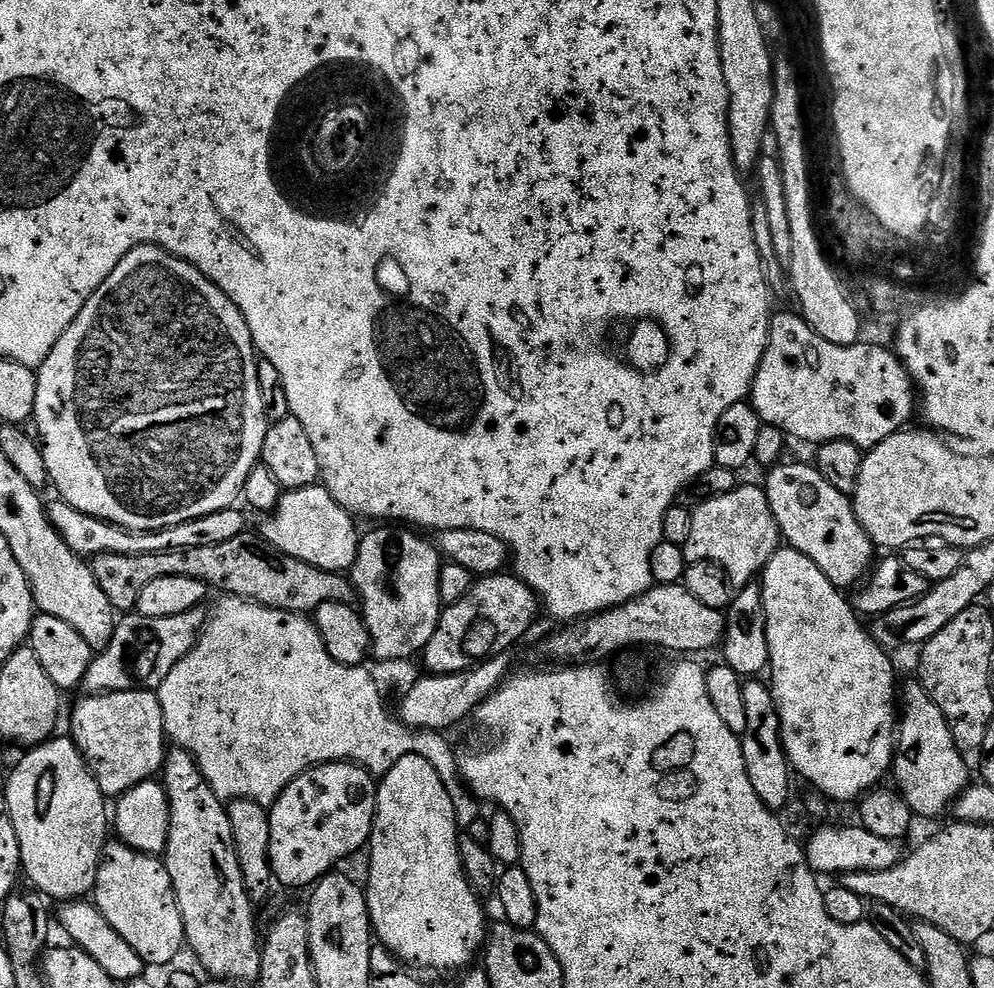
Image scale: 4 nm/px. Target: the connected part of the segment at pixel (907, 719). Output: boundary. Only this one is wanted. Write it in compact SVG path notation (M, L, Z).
M912 682L912 684L903 685L902 688L902 715L898 720L898 735L896 738L896 755L894 757L894 777L896 776L896 784L895 787L898 789L900 797L904 799L907 804L910 806L910 810L912 811L913 817L920 818L920 816L925 816L926 819L932 820L935 816L940 816L944 811L951 809L953 805L956 803L956 799L966 791L970 786L970 779L968 780L968 764L966 761L965 753L960 751L960 747L956 745L954 742L954 738L952 737L952 731L950 730L950 726L946 722L946 718L942 714L942 710L938 710L938 706L935 702L930 698L930 694L927 690L921 686L918 682Z

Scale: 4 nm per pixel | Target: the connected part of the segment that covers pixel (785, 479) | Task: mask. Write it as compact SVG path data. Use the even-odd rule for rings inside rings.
M788 463L775 465L767 473L766 483L770 510L780 527L781 537L791 547L806 554L806 558L810 558L810 562L830 578L835 588L848 590L851 584L859 585L874 567L874 545L858 522L851 499L834 490L834 486L830 486L830 482L826 482L824 475L811 463Z

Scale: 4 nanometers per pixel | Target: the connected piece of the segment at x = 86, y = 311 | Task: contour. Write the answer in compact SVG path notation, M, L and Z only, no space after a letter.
M141 244L139 248L128 252L126 258L122 258L122 262L118 262L118 266L114 266L114 270L108 275L106 282L102 282L102 286L98 286L98 290L94 290L92 297L82 306L78 318L74 318L74 322L68 327L66 334L62 334L62 338L58 338L50 358L46 358L46 362L36 373L38 398L36 399L34 425L36 424L37 429L35 428L35 431L38 433L39 443L44 450L46 470L51 487L53 489L56 487L60 491L57 492L59 499L65 500L70 506L74 506L74 510L78 510L82 514L90 514L94 518L105 520L111 524L117 524L120 528L127 528L129 532L162 530L166 526L178 526L182 522L190 522L194 518L202 518L206 514L214 514L223 508L233 507L241 499L246 478L264 455L264 443L270 427L266 414L262 410L262 393L258 391L257 363L258 353L256 347L252 344L252 335L246 326L246 318L242 318L238 306L234 306L234 302L230 302L230 298L226 298L226 294L222 294L222 290L218 290L218 286L214 286L214 282L206 279L193 264L188 264L185 260L178 259L177 256L171 256L170 253L162 251L161 248L155 248L153 244Z

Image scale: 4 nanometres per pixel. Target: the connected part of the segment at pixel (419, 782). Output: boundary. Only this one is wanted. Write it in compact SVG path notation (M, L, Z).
M407 756L402 762L394 762L394 766L379 781L376 789L376 817L372 827L372 839L370 849L372 853L368 856L368 884L366 883L366 895L368 898L368 913L372 919L372 931L375 939L383 947L387 948L393 956L399 958L405 965L417 964L420 968L433 968L436 972L456 972L467 969L473 963L472 959L481 955L486 944L486 937L490 932L489 921L484 921L484 908L481 897L470 886L470 882L464 873L462 858L460 857L461 829L456 826L456 815L454 814L454 802L442 782L438 778L438 770L426 762L421 756Z

